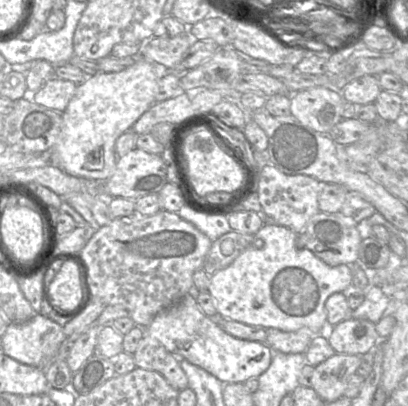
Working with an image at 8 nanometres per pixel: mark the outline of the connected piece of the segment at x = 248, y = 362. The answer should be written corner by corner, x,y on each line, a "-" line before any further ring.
188,293
179,302
157,314
144,330
145,335
159,341
167,351
206,370
224,384
243,383
258,378
268,369
274,353
265,343
238,339
226,333
214,318
203,313
196,301
196,293

